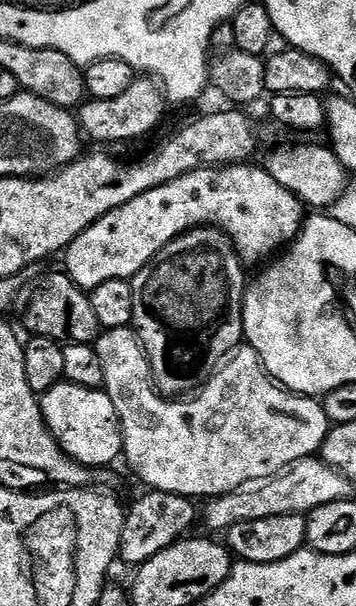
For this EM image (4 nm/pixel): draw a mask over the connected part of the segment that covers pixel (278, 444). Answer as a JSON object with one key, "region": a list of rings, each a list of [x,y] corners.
{"region":[[[132,326],[104,330],[101,333],[100,339],[94,345],[98,352],[98,360],[102,360],[103,389],[110,396],[110,400],[118,412],[120,429],[124,432],[123,461],[126,460],[132,465],[133,472],[145,482],[145,487],[161,490],[162,492],[170,492],[171,494],[180,494],[184,498],[191,498],[193,500],[207,500],[216,497],[217,494],[228,494],[232,490],[247,487],[249,484],[259,484],[267,479],[274,478],[281,470],[293,466],[298,460],[313,457],[319,451],[320,447],[324,445],[330,429],[330,421],[324,411],[323,405],[315,397],[294,394],[292,391],[284,389],[283,386],[269,378],[267,370],[265,370],[263,364],[260,362],[258,352],[254,352],[252,346],[247,344],[241,345],[217,369],[216,373],[208,379],[203,389],[195,396],[189,397],[187,400],[169,400],[157,390],[156,383],[152,381],[152,369],[148,363],[148,354],[145,352],[144,346],[140,343],[140,338]]]}

